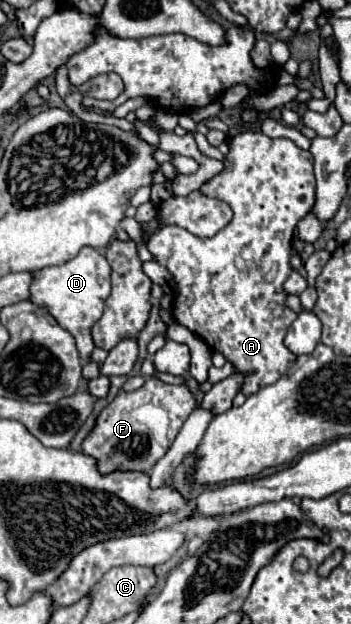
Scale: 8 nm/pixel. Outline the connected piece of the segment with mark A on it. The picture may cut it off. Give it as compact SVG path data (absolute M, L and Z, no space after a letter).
M243 131L229 141L229 153L223 159L223 171L205 181L199 191L203 195L227 201L233 209L233 219L217 235L201 239L181 227L165 225L161 231L149 237L147 249L153 259L167 267L177 287L173 299L173 319L187 327L193 335L201 337L209 349L223 353L233 363L235 373L243 373L243 395L253 395L261 387L275 383L297 359L283 345L287 329L295 321L297 313L285 307L287 293L283 289L291 269L291 237L297 221L307 215L315 203L315 175L313 157L309 151L299 149L289 139L269 139L261 131Z

